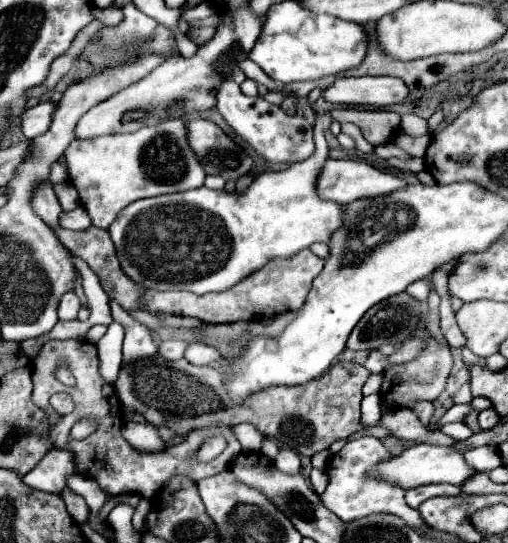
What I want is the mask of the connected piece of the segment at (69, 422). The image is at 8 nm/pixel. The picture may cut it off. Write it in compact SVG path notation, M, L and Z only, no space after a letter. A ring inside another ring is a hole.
M67 339L67 341L49 341L43 345L43 349L39 351L39 357L33 363L33 403L39 407L39 403L45 403L45 415L49 419L51 425L51 443L57 449L65 449L69 453L73 453L75 457L75 467L77 473L87 475L91 479L95 479L99 483L99 487L115 497L115 495L125 495L125 493L139 493L143 497L153 497L163 483L173 477L173 475L185 475L185 477L193 477L193 481L211 477L215 473L221 473L223 469L227 469L229 461L241 453L241 445L233 433L233 427L221 425L221 427L201 427L191 431L181 443L169 445L163 451L155 451L155 453L145 453L145 451L137 451L135 447L131 447L119 433L119 425L121 425L121 403L113 391L113 385L105 383L99 375L99 359L97 359L97 347L89 341L77 341L77 339ZM67 365L71 373L75 373L77 379L77 387L69 389L63 383L57 381L55 373L57 367ZM53 393L71 393L75 397L77 409L67 413L67 415L55 415L49 407L49 397ZM79 419L89 419L93 423L97 423L95 433L91 433L89 437L85 437L83 441L71 441L69 439L69 429L75 425L75 421ZM213 433L221 433L227 439L227 449L215 457L209 463L199 463L195 459L191 459L191 455L199 449L203 437L213 435Z

